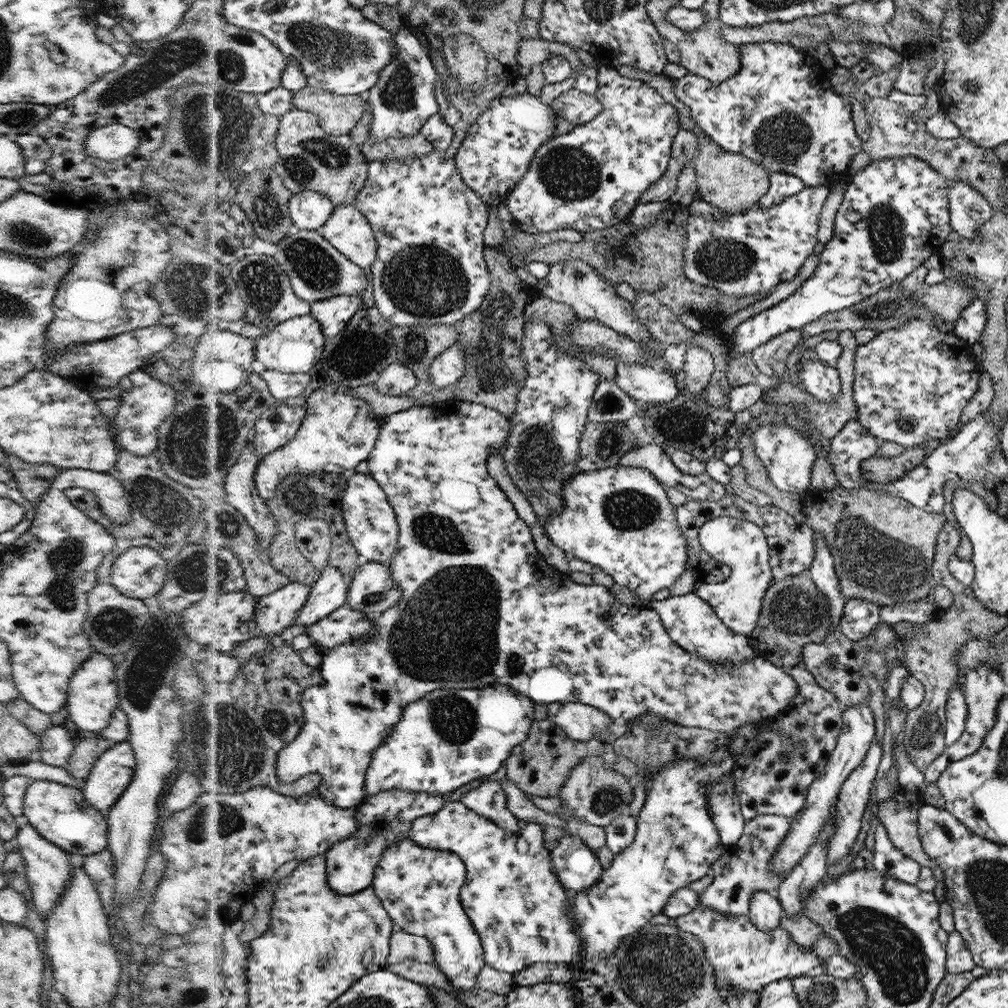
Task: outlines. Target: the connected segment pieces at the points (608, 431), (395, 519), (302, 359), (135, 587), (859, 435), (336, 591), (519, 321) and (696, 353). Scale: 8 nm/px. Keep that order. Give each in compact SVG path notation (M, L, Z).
M587 421L579 442L580 473L620 465L619 458L638 444L626 422Z
M371 472L350 476L343 493L343 507L348 532L360 554L364 555L370 563L380 562L391 565L395 560L394 556L399 553L401 526L397 510L380 481Z
M314 315L291 318L257 340L257 358L267 370L280 370L286 374L308 374L326 352L326 336L323 326Z
M132 546L114 561L111 583L124 596L150 600L164 586L167 561L153 548Z
M857 420L848 421L840 429L831 439L826 457L838 477L838 486L845 489L869 488L873 482L862 478L860 463L877 456L881 441Z
M328 566L320 582L313 586L308 602L297 616L296 625L315 625L342 608L348 600L348 579L335 566Z
M490 248L486 256L491 274L491 290L480 309L471 317L466 317L460 325L460 343L465 350L465 370L454 389L458 400L480 403L513 418L527 374L527 362L522 353L523 315L530 296L524 292L522 282L512 272L502 249Z
M691 344L687 349L686 364L684 365L685 386L700 400L701 392L715 373L715 361L711 351L696 344Z

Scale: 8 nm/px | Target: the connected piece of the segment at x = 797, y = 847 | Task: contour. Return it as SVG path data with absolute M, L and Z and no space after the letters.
M868 704L845 707L843 722L843 731L838 736L836 747L827 762L826 771L811 786L803 809L791 817L788 834L783 838L778 852L772 856L773 872L777 872L777 874L790 873L808 855L810 847L819 840L823 828L827 826L827 820L831 816L833 806L839 800L844 782L851 777L852 770L862 764L863 759L867 757L868 750L871 749L872 742L875 741L875 721Z

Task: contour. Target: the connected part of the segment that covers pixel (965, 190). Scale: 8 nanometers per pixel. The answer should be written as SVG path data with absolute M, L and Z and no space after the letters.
M957 180L950 186L952 226L958 235L972 241L976 239L976 229L992 218L994 210L982 193L967 182Z

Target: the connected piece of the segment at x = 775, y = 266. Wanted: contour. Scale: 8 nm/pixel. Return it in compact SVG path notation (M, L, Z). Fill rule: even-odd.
M805 186L798 194L787 198L784 202L762 208L759 204L740 212L721 212L721 220L711 220L691 214L687 210L685 223L686 243L684 243L684 274L693 283L711 286L723 295L733 297L756 296L773 292L773 288L789 282L798 276L805 260L814 252L818 244L821 210L826 198L830 196L830 188L825 186Z

